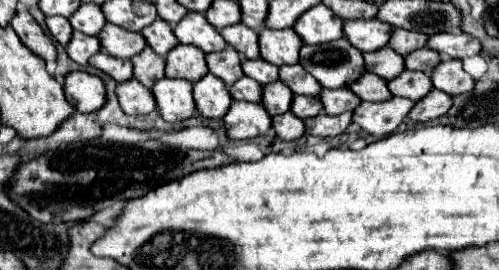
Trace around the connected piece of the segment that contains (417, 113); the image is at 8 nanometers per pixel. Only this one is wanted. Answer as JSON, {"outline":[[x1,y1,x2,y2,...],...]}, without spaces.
{"outline":[[432,89,424,99,420,99,412,111,408,113,408,117,416,123,426,123,428,119,436,119,436,117,442,117,448,113,448,109,452,107,452,97,438,91,438,89]]}

